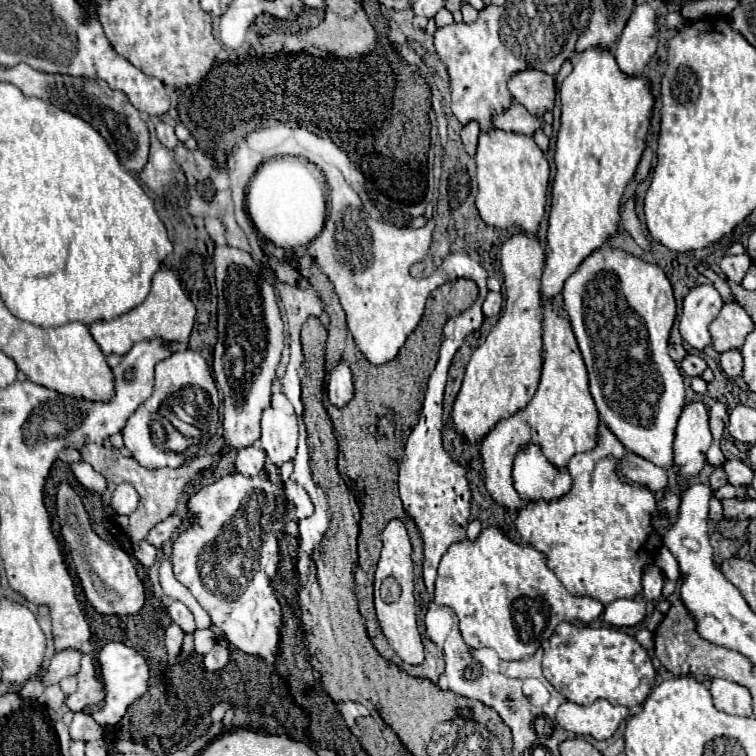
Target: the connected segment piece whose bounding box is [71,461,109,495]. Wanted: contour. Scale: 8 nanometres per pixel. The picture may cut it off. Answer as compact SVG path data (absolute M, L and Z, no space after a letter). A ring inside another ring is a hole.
M71 463L71 471L75 473L75 477L79 479L79 483L83 485L83 487L87 487L89 491L95 491L95 493L99 493L99 495L103 495L105 493L105 489L107 489L107 479L99 473L99 471L95 471L89 463Z

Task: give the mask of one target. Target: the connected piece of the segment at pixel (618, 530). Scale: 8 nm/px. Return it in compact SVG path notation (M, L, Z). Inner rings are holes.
M601 421L597 427L597 447L585 453L577 453L569 459L567 471L573 477L573 487L567 495L557 501L529 503L515 521L519 535L537 551L547 555L547 565L563 581L563 585L573 595L589 595L603 605L609 605L617 599L633 599L641 593L641 575L643 569L653 563L661 539L651 525L651 513L655 511L655 497L649 489L639 489L623 483L617 477L617 463L623 459L625 447Z

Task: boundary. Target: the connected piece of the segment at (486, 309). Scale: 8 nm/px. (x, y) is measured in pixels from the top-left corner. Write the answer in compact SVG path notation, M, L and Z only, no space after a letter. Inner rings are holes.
M489 291L487 299L485 299L485 303L483 303L483 313L485 313L485 317L499 315L501 305L503 305L503 295L501 295L501 293L493 293L493 291Z

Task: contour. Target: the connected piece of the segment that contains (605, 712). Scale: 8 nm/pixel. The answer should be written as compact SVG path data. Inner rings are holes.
M565 701L557 709L555 721L575 733L575 735L591 735L593 739L609 739L619 729L621 721L629 715L629 709L623 705L611 705L609 701L595 701L593 705L577 705Z

